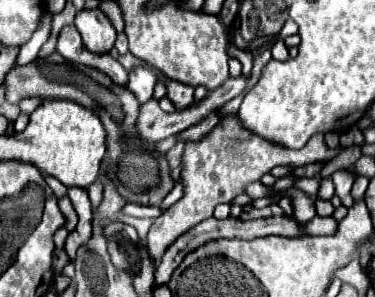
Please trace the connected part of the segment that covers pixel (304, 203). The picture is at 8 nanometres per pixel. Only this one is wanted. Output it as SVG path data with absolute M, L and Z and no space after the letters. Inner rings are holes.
M289 189L285 191L285 195L293 197L293 207L295 207L295 221L297 225L303 229L313 217L315 217L315 207L313 207L313 199L307 197L303 191L299 189Z

